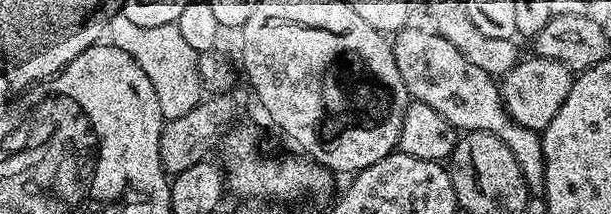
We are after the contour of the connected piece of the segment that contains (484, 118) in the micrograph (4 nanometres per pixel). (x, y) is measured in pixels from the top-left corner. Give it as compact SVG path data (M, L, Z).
M408 27L393 37L391 50L397 59L401 79L405 79L408 98L433 107L433 111L437 111L437 115L441 115L441 119L449 122L456 131L480 129L500 137L505 147L513 151L527 180L528 190L532 194L542 194L545 185L542 136L534 129L516 125L507 116L499 100L499 87L494 76L469 63L461 51L441 34L427 29Z

